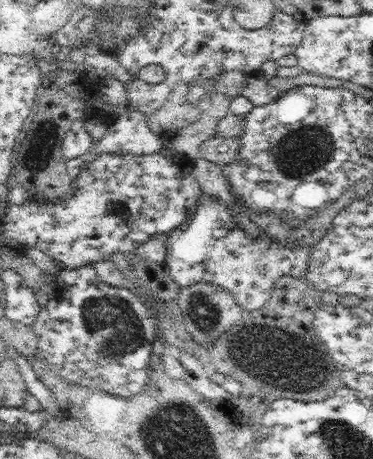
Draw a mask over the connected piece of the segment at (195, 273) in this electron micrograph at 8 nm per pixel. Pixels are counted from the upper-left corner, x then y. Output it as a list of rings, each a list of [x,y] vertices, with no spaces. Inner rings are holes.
[[[203,194],[197,202],[194,218],[170,231],[165,253],[165,263],[172,278],[180,288],[193,285],[194,282],[209,282],[221,286],[232,293],[243,310],[262,308],[270,301],[274,281],[284,275],[302,277],[307,268],[309,245],[305,242],[290,248],[290,245],[274,242],[268,233],[257,237],[246,233],[234,221],[234,215],[220,201],[210,200]]]

